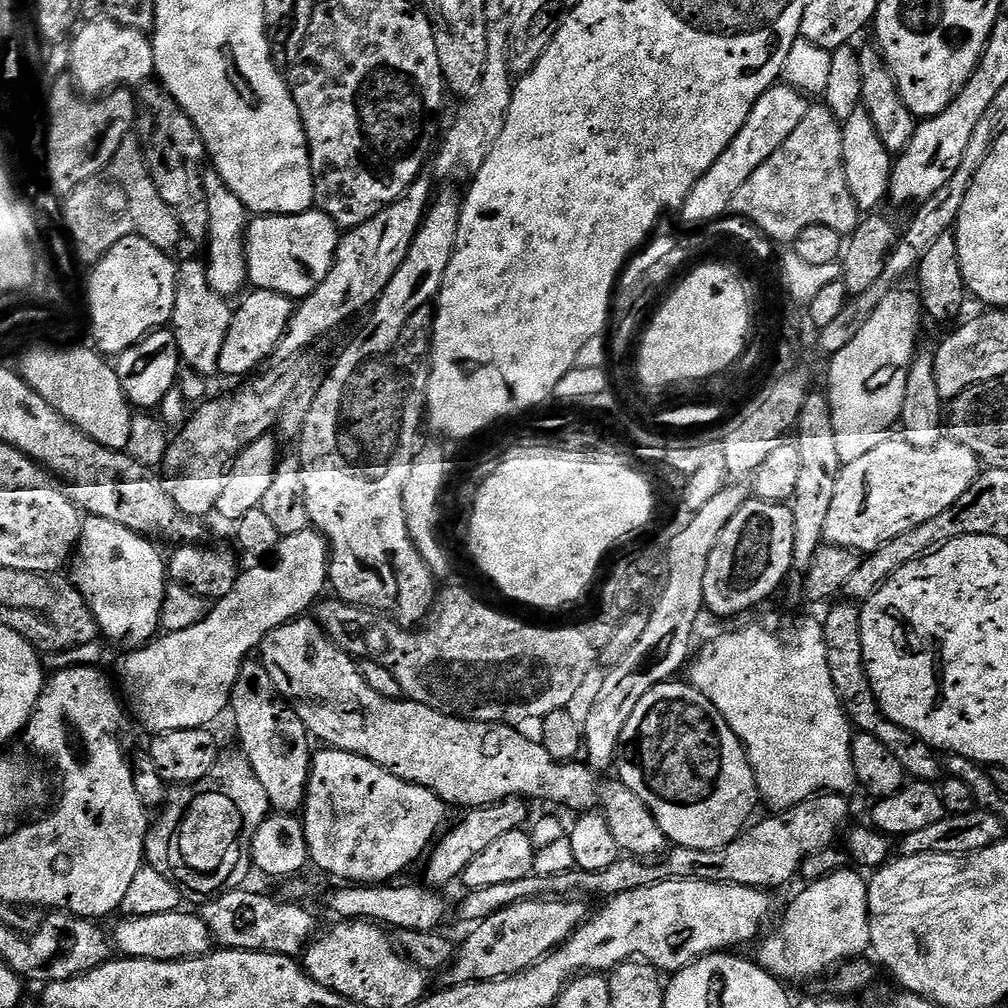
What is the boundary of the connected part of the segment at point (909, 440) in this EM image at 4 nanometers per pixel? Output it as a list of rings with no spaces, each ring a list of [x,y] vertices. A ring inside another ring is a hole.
[[[876,426],[866,432],[861,432],[858,436],[851,437],[852,444],[843,449],[842,459],[840,461],[840,469],[838,470],[838,478],[834,486],[834,498],[830,501],[830,510],[826,513],[826,524],[824,526],[824,540],[830,544],[838,544],[843,548],[850,548],[857,554],[867,554],[873,552],[878,546],[882,546],[886,542],[890,542],[890,538],[896,538],[898,534],[902,534],[910,528],[916,528],[917,525],[929,520],[937,515],[937,513],[947,508],[951,508],[957,498],[968,489],[968,485],[976,479],[978,475],[978,467],[976,468],[976,452],[968,444],[963,444],[956,436],[951,436],[948,432],[943,432],[943,427],[934,428],[909,428],[907,426],[899,426],[900,428],[884,428],[888,426]]]

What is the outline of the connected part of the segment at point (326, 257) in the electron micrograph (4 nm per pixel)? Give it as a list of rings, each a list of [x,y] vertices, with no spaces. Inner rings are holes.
[[[301,210],[299,212],[269,212],[267,214],[256,214],[251,217],[248,225],[248,234],[246,237],[246,251],[248,254],[248,279],[257,289],[260,290],[281,290],[292,298],[303,298],[308,293],[313,292],[322,281],[326,278],[326,274],[332,269],[332,263],[336,257],[336,247],[340,245],[342,235],[341,229],[336,229],[336,224],[324,212],[316,212],[317,210]]]

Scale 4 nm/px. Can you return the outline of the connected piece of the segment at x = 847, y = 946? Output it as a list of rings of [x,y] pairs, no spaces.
[[[832,872],[802,889],[785,910],[776,932],[759,941],[760,968],[780,982],[804,984],[819,976],[827,977],[837,966],[863,957],[860,955],[870,948],[868,885],[865,877],[856,872]]]

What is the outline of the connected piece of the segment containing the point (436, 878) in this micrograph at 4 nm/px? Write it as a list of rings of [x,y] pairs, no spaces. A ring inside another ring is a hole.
[[[517,798],[503,800],[501,804],[487,804],[484,808],[471,809],[465,815],[468,817],[453,832],[439,837],[438,843],[435,845],[435,848],[437,847],[436,853],[434,853],[434,848],[431,855],[427,857],[427,860],[429,859],[429,882],[432,884],[452,884],[456,880],[457,883],[463,877],[466,866],[470,866],[470,862],[474,862],[474,858],[478,858],[478,854],[482,854],[482,850],[488,849],[497,838],[502,838],[502,834],[519,832],[529,823],[527,807],[529,808],[529,805],[523,799]]]

